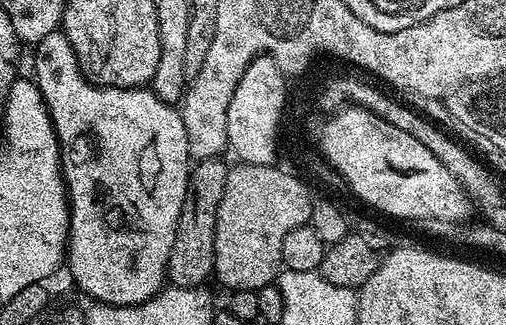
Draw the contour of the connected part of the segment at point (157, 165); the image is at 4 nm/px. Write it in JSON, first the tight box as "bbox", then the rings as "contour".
{"bbox":[32,30,191,306],"contour":[[[58,30],[47,34],[32,49],[33,73],[38,90],[41,92],[43,102],[49,111],[49,117],[53,123],[53,129],[57,135],[57,145],[61,151],[61,172],[65,176],[65,190],[69,194],[69,243],[67,245],[67,268],[77,283],[81,292],[86,292],[90,301],[98,304],[114,304],[115,306],[131,306],[142,304],[156,296],[167,284],[167,273],[169,270],[169,255],[173,249],[173,243],[177,237],[177,223],[183,210],[183,202],[187,194],[187,182],[189,181],[189,170],[191,157],[189,154],[189,143],[187,142],[187,126],[183,126],[183,118],[180,111],[174,105],[163,102],[148,87],[139,88],[103,88],[87,80],[77,66],[77,59],[71,44],[67,42],[64,32]]]}

